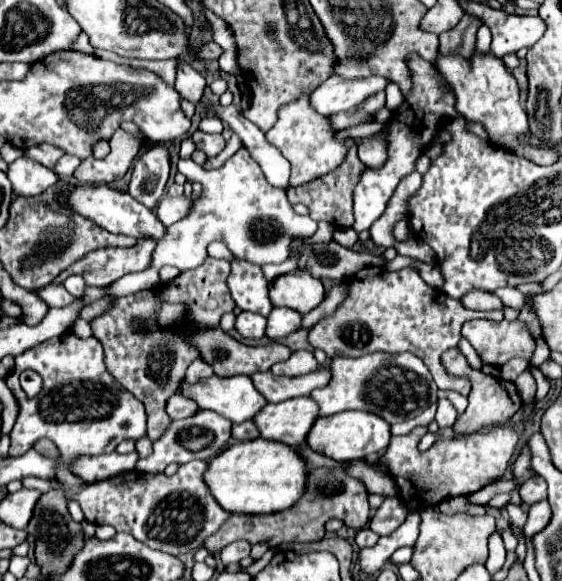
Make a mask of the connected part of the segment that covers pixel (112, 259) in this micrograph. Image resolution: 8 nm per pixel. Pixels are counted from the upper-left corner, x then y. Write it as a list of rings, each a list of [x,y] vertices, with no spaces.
[[[139,238],[133,248],[101,248],[89,252],[69,268],[65,268],[53,284],[63,282],[71,274],[83,276],[87,286],[109,286],[111,282],[119,280],[129,272],[141,272],[149,268],[151,254],[155,250],[153,238]]]

